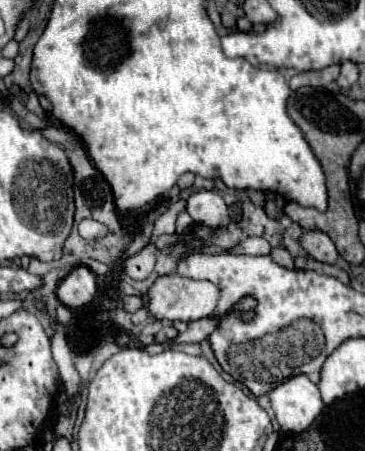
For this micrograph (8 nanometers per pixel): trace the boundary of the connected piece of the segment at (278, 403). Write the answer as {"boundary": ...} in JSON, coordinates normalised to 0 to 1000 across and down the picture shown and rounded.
{"boundary":[[[811,831],[734,871],[773,960],[827,960],[877,920],[888,894],[871,854],[838,831]]]}

